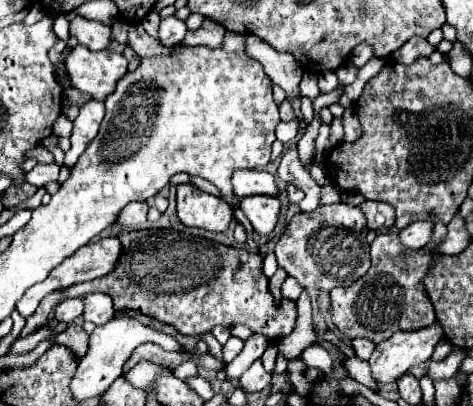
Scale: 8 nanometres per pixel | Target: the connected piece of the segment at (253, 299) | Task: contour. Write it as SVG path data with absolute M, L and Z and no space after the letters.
M173 228L123 230L117 238L121 242L117 266L97 280L75 284L45 296L39 308L27 318L21 338L47 326L49 314L61 300L91 292L109 294L115 310L119 312L133 310L145 314L173 326L185 336L197 336L217 324L227 328L245 324L273 344L277 338L293 332L297 322L297 306L289 298L281 298L279 304L275 302L269 290L269 278L261 270L261 254L251 254L243 246L225 246Z

